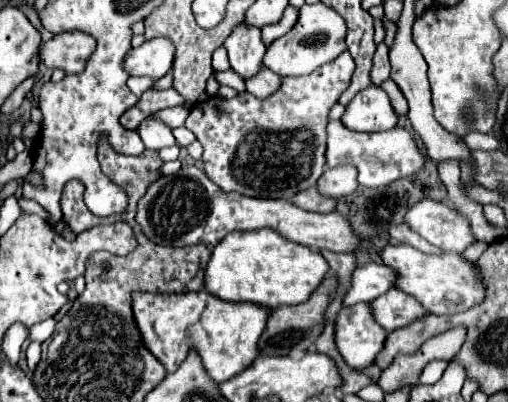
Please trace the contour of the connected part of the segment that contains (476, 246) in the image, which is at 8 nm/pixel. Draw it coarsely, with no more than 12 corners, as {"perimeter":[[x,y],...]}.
{"perimeter":[[477,241],[463,255],[475,263],[489,243]]}

